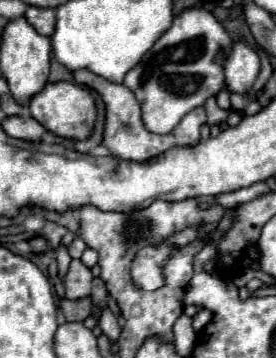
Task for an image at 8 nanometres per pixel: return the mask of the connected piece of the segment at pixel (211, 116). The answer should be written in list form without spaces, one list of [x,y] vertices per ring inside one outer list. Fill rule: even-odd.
[[[215,98],[207,100],[205,110],[207,110],[207,124],[211,124],[211,126],[213,126],[213,124],[223,124],[223,122],[227,120],[227,116],[233,112],[233,110],[221,110],[221,108],[217,106]]]

